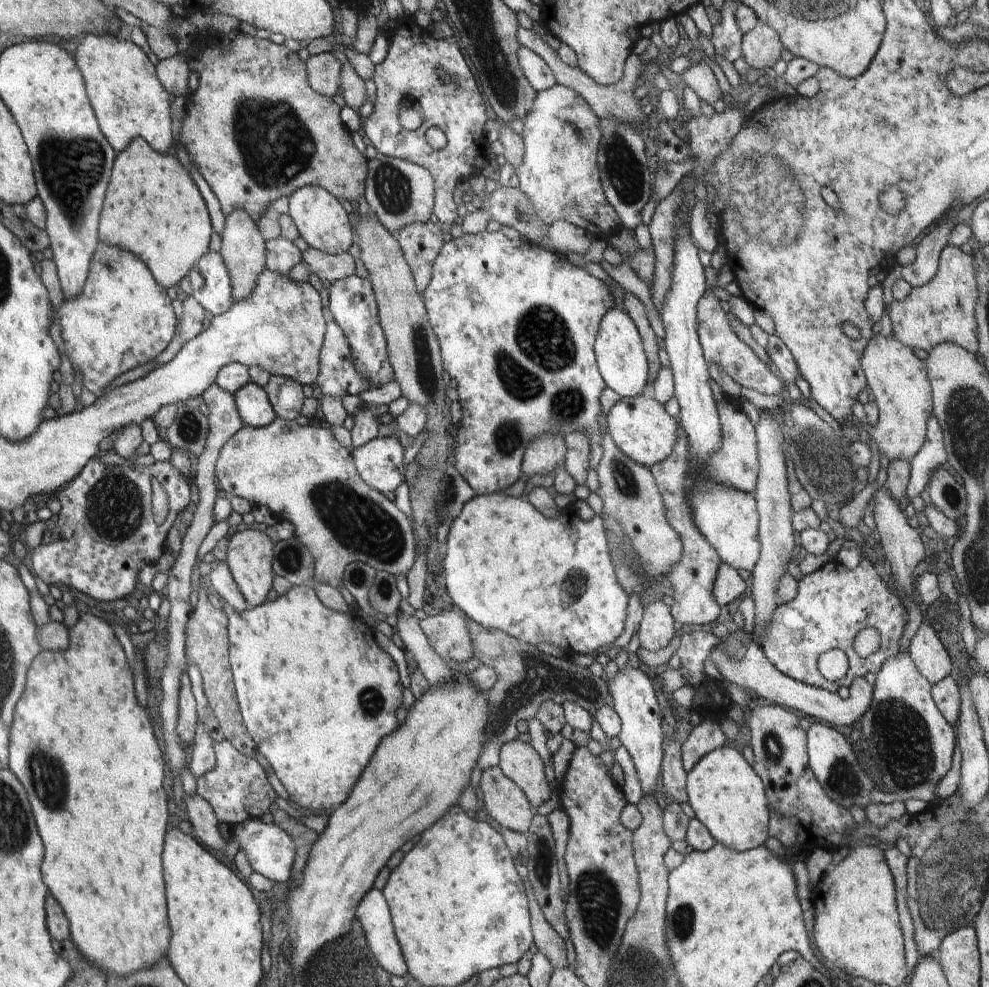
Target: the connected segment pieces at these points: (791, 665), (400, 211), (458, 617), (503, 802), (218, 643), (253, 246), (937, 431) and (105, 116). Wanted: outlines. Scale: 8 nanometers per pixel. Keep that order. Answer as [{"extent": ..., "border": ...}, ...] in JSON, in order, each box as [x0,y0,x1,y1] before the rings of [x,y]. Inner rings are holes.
[{"extent":[761,558,908,693],"border":[[[836,558],[831,559],[818,570],[804,575],[797,581],[798,594],[793,601],[775,608],[766,632],[761,639],[761,646],[768,660],[781,673],[797,681],[836,693],[840,686],[849,687],[854,679],[864,677],[868,672],[878,674],[884,662],[899,653],[898,642],[900,642],[900,637],[904,634],[904,626],[908,622],[908,611],[902,605],[898,594],[895,591],[890,592],[887,580],[876,573],[879,568],[878,565],[873,565],[865,559],[860,561],[857,568],[848,570]],[[866,627],[874,627],[874,630],[878,630],[881,636],[881,647],[872,656],[862,658],[856,654],[853,640],[858,632]],[[832,649],[843,650],[849,658],[850,670],[840,682],[826,680],[819,671],[819,655]]]},{"extent":[365,155,435,237],"border":[[[379,155],[376,160],[369,160],[368,176],[366,179],[365,198],[370,206],[370,212],[374,213],[378,222],[396,237],[396,234],[412,223],[427,223],[430,221],[430,214],[435,203],[435,188],[433,176],[425,168],[414,163]]]},{"extent":[419,604,473,662],"border":[[[454,604],[440,614],[419,620],[422,632],[441,658],[466,662],[473,657],[467,616]]]},{"extent":[480,766,534,835],"border":[[[499,766],[483,771],[480,787],[485,808],[491,818],[504,828],[524,835],[534,814],[530,801],[520,787]]]},{"extent":[185,583,271,772],"border":[[[203,583],[197,588],[198,602],[190,613],[186,626],[185,654],[192,659],[200,669],[203,678],[203,689],[213,714],[221,724],[221,730],[226,740],[247,757],[253,758],[267,772],[271,766],[266,757],[258,750],[258,745],[252,740],[237,701],[233,674],[229,661],[229,622],[224,611],[216,609],[208,599],[209,588]]]},{"extent":[221,211,267,304],"border":[[[234,211],[225,219],[225,229],[221,236],[221,257],[223,258],[231,284],[231,299],[233,304],[250,298],[256,288],[258,277],[267,268],[265,240],[257,224],[244,211]]]},{"extent":[905,415,947,503],"border":[[[932,415],[927,422],[926,442],[922,450],[910,460],[910,476],[905,492],[911,503],[927,487],[931,474],[947,462],[945,440],[937,418]]]},{"extent":[73,33,173,154],"border":[[[88,33],[78,39],[73,56],[85,80],[87,95],[102,134],[116,152],[142,137],[156,151],[167,154],[173,144],[169,92],[158,80],[155,65],[130,38]]]}]

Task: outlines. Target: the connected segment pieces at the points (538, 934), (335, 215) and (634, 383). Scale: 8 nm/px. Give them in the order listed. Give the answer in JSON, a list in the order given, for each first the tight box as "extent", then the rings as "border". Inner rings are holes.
[{"extent":[526,888,568,969],"border":[[[526,888],[528,900],[530,900],[530,916],[532,916],[531,931],[533,942],[540,953],[548,959],[554,969],[563,969],[568,967],[566,960],[565,940],[550,926],[543,912],[538,906],[536,897],[532,894],[532,888]]]},{"extent":[288,187,356,255],"border":[[[302,187],[289,196],[288,214],[294,221],[300,238],[310,248],[318,249],[329,255],[348,253],[348,249],[356,241],[352,233],[350,220],[342,203],[327,190],[320,187]]]},{"extent":[594,308,649,399],"border":[[[623,308],[608,310],[602,318],[594,345],[597,367],[608,388],[612,388],[621,398],[633,399],[646,393],[648,386],[649,362],[642,337],[634,321]]]}]

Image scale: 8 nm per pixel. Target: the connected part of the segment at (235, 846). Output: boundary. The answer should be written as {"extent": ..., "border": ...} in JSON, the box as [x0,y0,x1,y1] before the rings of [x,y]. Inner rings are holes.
{"extent":[184,792,239,860],"border":[[[197,792],[193,795],[185,795],[184,802],[189,818],[189,827],[194,830],[200,840],[206,846],[210,846],[218,852],[222,852],[228,860],[234,860],[239,851],[239,844],[236,839],[225,840],[218,831],[217,816],[214,809]]]}

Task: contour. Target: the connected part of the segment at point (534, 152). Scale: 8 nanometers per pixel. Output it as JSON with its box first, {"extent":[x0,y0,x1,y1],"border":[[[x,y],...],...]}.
{"extent":[515,83,622,240],"border":[[[558,83],[537,92],[523,130],[520,136],[523,138],[525,157],[521,166],[515,169],[515,174],[520,180],[518,188],[524,192],[543,223],[548,226],[554,221],[565,220],[583,228],[590,236],[604,240],[608,240],[613,232],[622,228],[618,213],[605,197],[599,177],[597,156],[602,138],[600,119],[590,110],[589,104],[582,96]]]}

